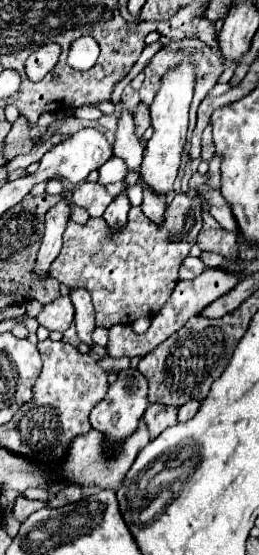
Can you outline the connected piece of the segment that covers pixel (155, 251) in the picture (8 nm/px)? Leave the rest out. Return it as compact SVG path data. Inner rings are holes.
M178 193L174 201L166 207L166 223L162 227L154 227L146 215L142 215L140 207L132 207L128 213L128 223L120 233L110 235L106 221L102 217L90 219L86 225L78 225L72 219L66 225L62 251L58 259L50 267L50 275L68 287L84 287L90 291L96 311L96 327L110 329L112 325L130 325L138 317L152 319L166 303L170 293L178 283L178 269L182 261L188 257L190 247L196 243L196 235L202 227L202 203L198 197L190 197L186 193Z

